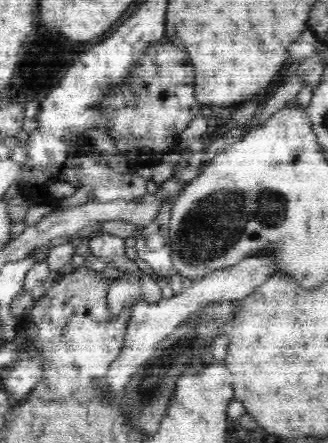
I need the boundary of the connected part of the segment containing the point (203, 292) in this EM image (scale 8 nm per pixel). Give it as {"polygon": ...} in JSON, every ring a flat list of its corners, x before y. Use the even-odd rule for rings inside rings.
{"polygon":[[256,254,244,258,235,266,227,269,213,271,205,275,201,280,194,282,190,287,183,288,175,294,167,293,159,302,149,303,141,299,131,309,131,319,127,323,127,335,119,356,114,360,106,375,104,387,108,385,116,395,122,391,138,368,152,355,154,349,164,341,171,333,174,333,179,325,191,314,201,307,225,301,244,299,251,294,265,279,276,272,276,266,272,263,272,254]]}

